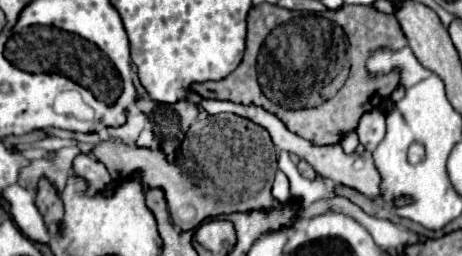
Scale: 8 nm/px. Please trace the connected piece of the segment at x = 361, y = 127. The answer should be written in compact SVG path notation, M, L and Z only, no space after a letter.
M378 110L366 112L358 122L356 134L360 138L360 144L364 144L364 148L368 152L372 152L380 144L380 140L384 138L384 134L386 134L384 112L378 112Z

